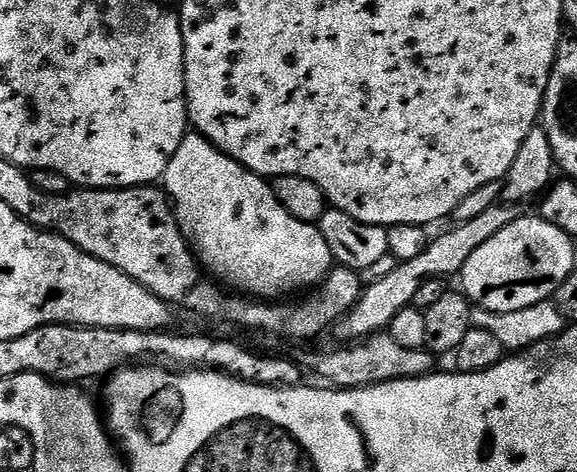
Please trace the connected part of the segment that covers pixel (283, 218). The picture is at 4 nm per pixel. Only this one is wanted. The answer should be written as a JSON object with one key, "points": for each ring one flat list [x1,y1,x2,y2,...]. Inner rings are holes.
{"points":[[185,135,174,158,170,158,162,184,174,205,180,229,196,253,197,260,217,281,223,282,229,289,237,288,240,291,237,293,264,302,276,302,291,297,288,296,291,292,303,293,315,289,334,267,332,251,330,246,326,246,326,238,322,238,319,227,294,218,294,214,278,202,271,183,265,177,242,167,202,135]]}

